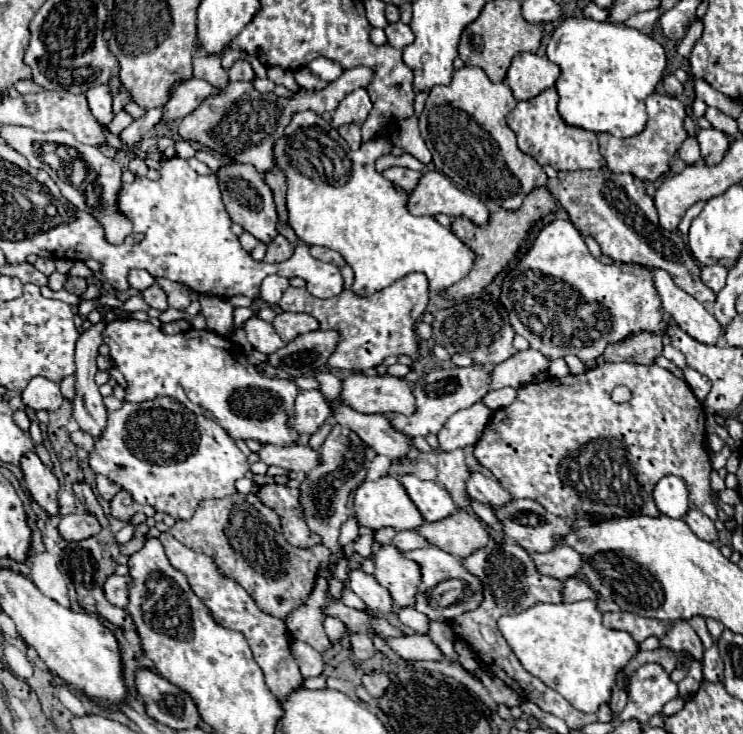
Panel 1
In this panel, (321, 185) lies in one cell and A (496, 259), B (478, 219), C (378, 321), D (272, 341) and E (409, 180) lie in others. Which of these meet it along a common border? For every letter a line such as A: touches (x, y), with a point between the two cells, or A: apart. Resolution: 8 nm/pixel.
A: touches (469, 248)
B: touches (414, 214)
C: touches (393, 283)
D: apart
E: touches (395, 184)

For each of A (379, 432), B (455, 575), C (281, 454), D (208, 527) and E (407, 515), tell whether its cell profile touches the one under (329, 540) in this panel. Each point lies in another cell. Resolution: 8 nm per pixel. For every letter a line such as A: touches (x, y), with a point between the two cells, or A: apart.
A: touches (357, 436)
B: apart
C: touches (315, 466)
D: touches (327, 548)
E: touches (351, 496)

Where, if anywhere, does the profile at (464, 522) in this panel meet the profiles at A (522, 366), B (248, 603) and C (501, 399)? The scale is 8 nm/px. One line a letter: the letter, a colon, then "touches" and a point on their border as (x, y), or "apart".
A: apart
B: apart
C: apart

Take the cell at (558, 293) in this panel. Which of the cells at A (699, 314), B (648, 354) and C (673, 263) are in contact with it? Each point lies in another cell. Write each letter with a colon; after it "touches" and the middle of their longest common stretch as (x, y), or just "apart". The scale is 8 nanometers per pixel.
A: touches (659, 296)
B: touches (631, 337)
C: touches (632, 263)

